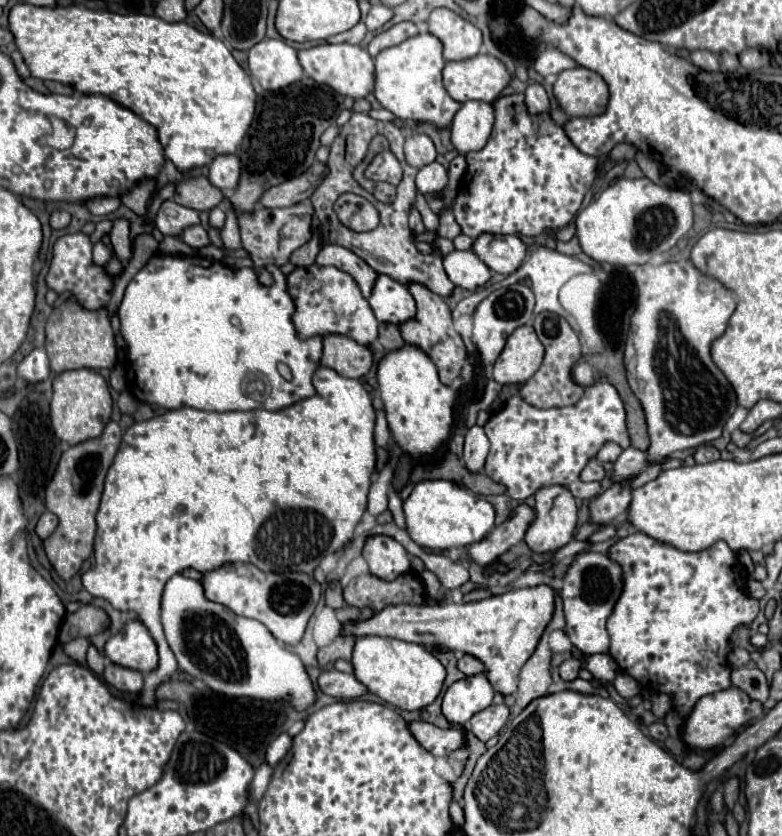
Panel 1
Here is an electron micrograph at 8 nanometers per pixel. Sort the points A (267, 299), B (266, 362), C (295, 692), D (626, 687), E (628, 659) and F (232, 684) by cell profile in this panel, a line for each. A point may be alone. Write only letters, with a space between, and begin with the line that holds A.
A B
C F
D
E

